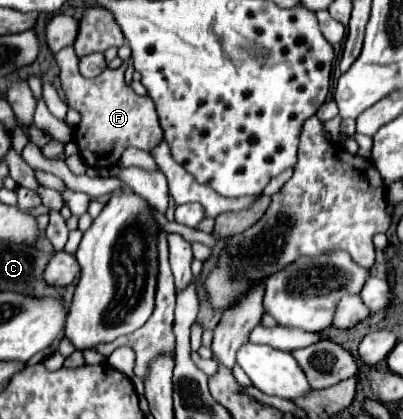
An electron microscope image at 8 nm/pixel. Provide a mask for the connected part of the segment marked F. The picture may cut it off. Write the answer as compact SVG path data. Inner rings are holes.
M64 48L58 52L56 62L60 68L60 84L66 94L66 104L80 112L80 124L74 130L74 142L78 144L86 166L112 168L120 162L120 156L126 148L132 146L150 152L164 140L152 100L148 96L138 96L130 86L126 86L124 70L132 63L131 58L118 70L104 70L96 78L84 78L80 74L80 58L76 56L74 48Z

